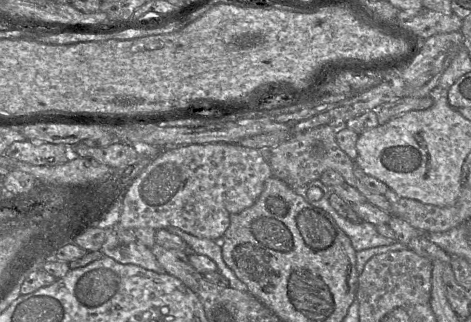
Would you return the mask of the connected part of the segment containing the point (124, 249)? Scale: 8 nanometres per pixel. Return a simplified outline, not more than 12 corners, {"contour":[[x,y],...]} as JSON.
{"contour":[[119,223],[101,252],[121,264],[165,272],[151,249]]}

